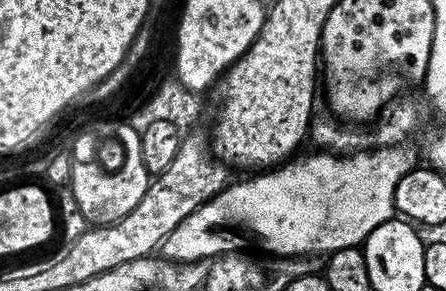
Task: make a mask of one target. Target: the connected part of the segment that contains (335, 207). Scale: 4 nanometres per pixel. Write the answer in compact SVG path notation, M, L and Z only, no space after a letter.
M381 146L376 150L378 152L357 150L352 154L317 154L321 156L294 159L276 170L254 175L257 176L254 180L245 180L242 184L230 183L214 200L208 200L201 209L175 226L163 245L164 259L185 262L181 260L216 258L223 252L221 232L229 232L233 227L250 228L254 238L265 247L262 249L275 256L308 257L317 254L313 252L328 254L340 248L358 247L371 230L375 230L375 226L394 219L395 186L399 186L399 178L407 174L411 167L405 146Z

